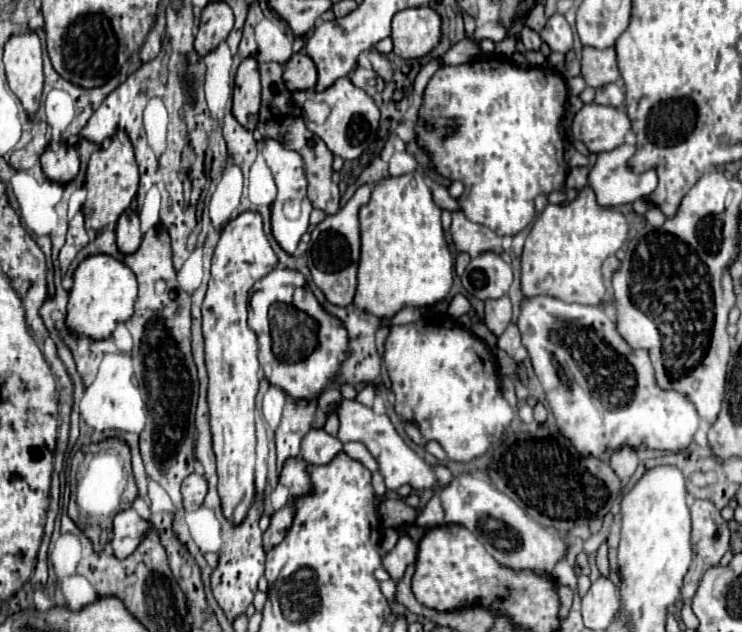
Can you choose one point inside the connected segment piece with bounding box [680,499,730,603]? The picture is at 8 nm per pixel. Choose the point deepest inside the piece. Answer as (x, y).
(710, 535)

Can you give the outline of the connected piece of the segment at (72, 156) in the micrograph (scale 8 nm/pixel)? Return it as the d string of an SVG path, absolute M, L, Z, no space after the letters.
M60 143L58 147L48 147L42 153L42 171L48 179L58 181L58 183L68 183L78 175L80 167L80 157L76 147Z

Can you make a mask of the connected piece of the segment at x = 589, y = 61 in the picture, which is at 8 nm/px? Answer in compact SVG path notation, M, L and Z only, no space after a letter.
M584 47L582 49L582 77L584 81L598 89L600 85L616 83L620 79L620 71L616 65L616 53L614 49L594 49L594 47Z

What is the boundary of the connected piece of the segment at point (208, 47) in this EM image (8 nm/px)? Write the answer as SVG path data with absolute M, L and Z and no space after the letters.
M208 3L202 11L198 35L194 39L194 49L200 57L208 55L218 47L218 43L226 41L228 33L234 27L234 13L226 3Z

